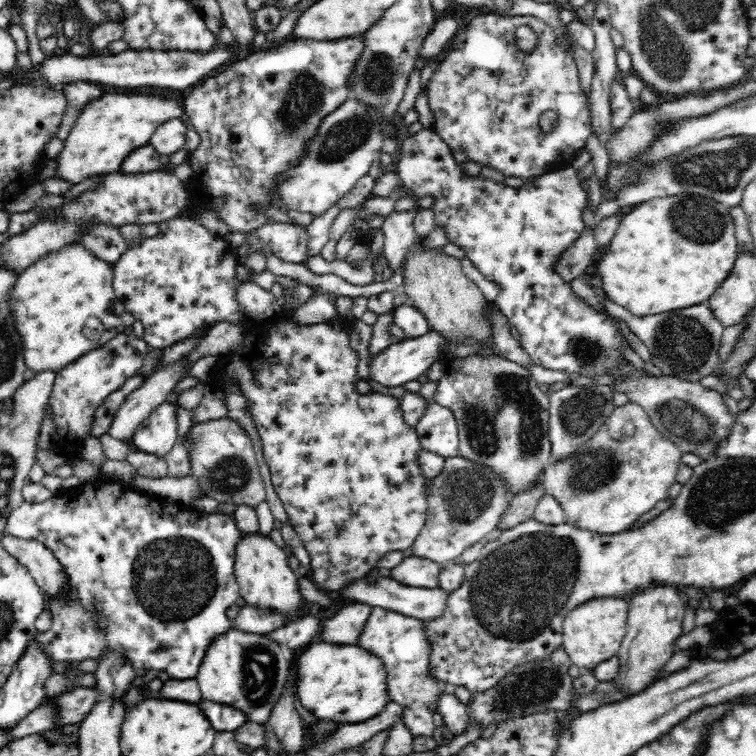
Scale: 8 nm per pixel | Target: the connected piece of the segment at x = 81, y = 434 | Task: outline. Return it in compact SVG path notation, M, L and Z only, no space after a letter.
M121 330L103 346L83 354L73 363L60 369L49 400L49 411L54 421L51 448L66 456L74 456L80 452L88 437L100 438L92 432L96 410L104 404L107 397L120 390L126 379L139 375L149 350L150 347L144 338L135 338L130 331Z

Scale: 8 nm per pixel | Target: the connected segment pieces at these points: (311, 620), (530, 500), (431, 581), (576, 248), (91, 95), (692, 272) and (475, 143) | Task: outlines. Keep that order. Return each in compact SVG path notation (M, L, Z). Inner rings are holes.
M313 613L308 614L301 619L292 621L290 624L280 626L280 628L262 635L280 646L298 652L304 646L316 641L324 619L314 617Z
M540 476L539 482L527 491L514 495L511 498L506 510L504 510L504 514L502 514L502 518L496 524L496 529L508 530L526 519L532 518L538 501L546 494L544 487L542 487L542 476Z
M410 555L404 557L398 566L390 569L390 577L408 587L433 589L439 586L441 568L434 561Z
M585 225L582 236L558 260L556 273L564 281L570 283L572 280L576 280L576 278L582 278L586 267L595 261L593 255L594 250L596 250L596 241L593 233L594 230L590 230Z
M72 80L72 82L66 82L60 90L66 97L66 110L64 110L64 116L56 128L56 137L64 141L84 106L100 98L103 95L103 89L92 82Z
M679 194L655 198L635 206L621 217L610 248L595 261L596 271L602 278L602 289L611 302L616 302L638 316L660 314L708 302L720 284L731 276L739 257L735 222L729 206L697 194Z
M493 11L478 15L468 22L462 32L457 32L450 42L450 52L443 59L441 64L434 70L431 80L427 86L428 105L435 118L433 129L448 143L454 151L462 150L467 154L469 160L481 162L484 166L498 170L503 175L518 176L523 180L531 180L552 170L560 170L562 166L571 165L571 161L576 153L586 145L587 138L591 135L592 126L590 120L590 109L587 95L580 86L579 71L572 53L564 51L564 47L558 42L558 37L554 35L552 27L539 18L528 15L506 15ZM519 26L530 27L538 38L538 46L535 50L526 52L518 48L515 31Z

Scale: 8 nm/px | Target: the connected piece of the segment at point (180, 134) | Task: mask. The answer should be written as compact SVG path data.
M170 118L168 122L164 122L156 128L149 142L161 155L172 155L178 150L184 149L188 130L186 126L186 119Z

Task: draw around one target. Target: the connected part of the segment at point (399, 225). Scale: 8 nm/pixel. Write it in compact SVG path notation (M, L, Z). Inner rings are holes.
M416 200L409 210L391 212L381 226L385 236L383 244L385 260L393 273L402 266L408 249L419 240L414 231L413 220L420 210L421 206Z

